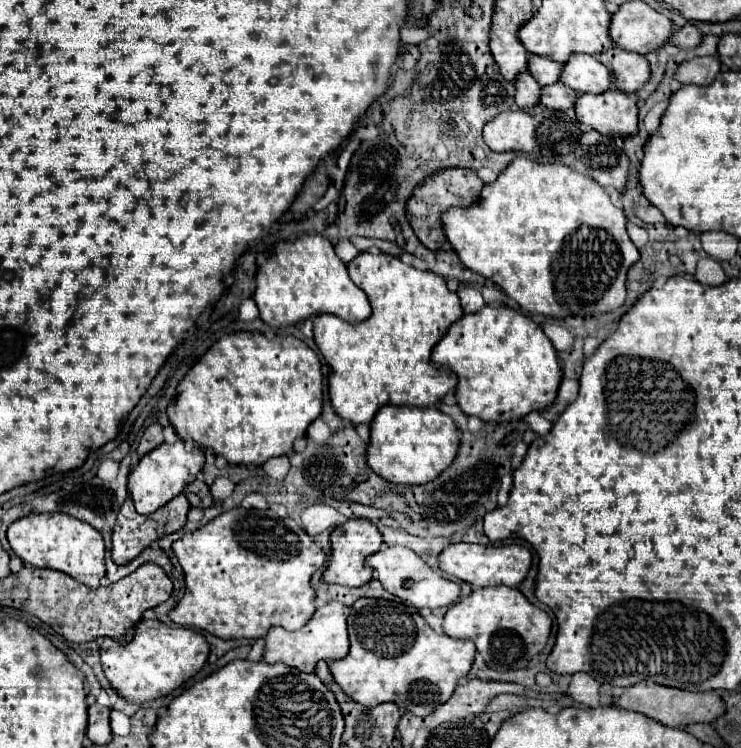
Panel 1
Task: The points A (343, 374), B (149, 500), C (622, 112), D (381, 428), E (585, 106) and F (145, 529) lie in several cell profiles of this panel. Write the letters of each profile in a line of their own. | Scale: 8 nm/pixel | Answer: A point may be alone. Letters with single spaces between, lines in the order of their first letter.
A
B
C E
D
F

